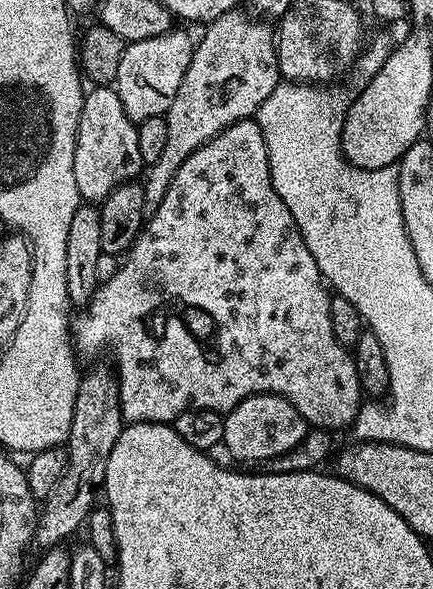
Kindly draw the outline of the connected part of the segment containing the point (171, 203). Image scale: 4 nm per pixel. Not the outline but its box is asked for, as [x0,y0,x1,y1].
[71,118,361,433]

